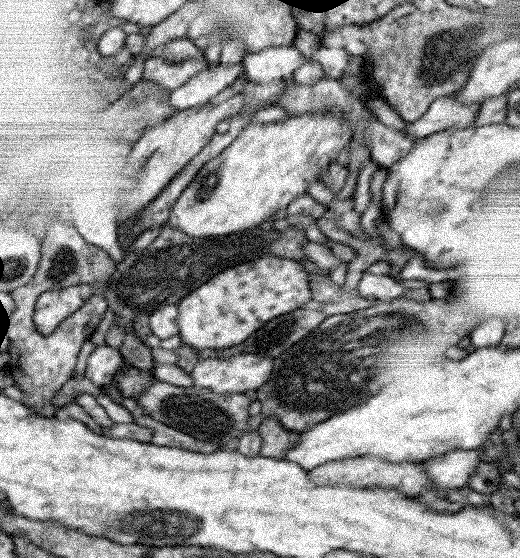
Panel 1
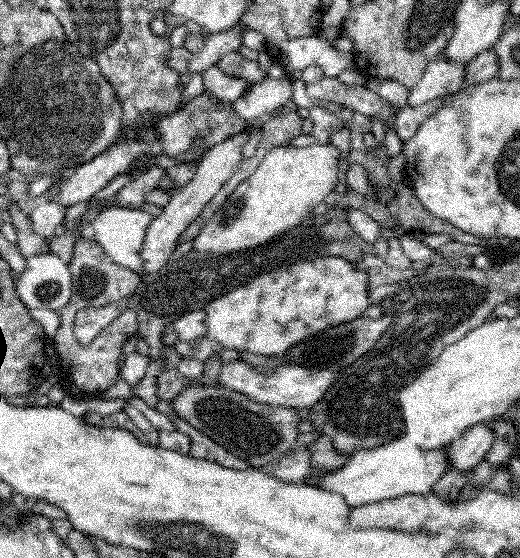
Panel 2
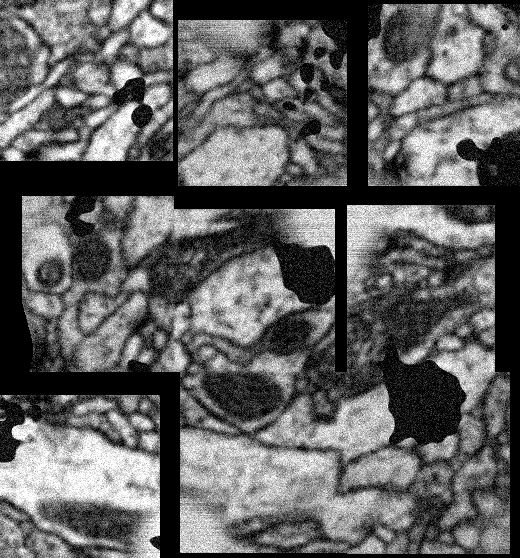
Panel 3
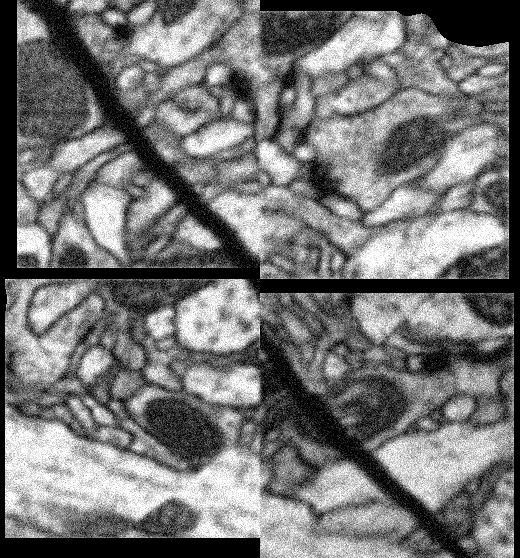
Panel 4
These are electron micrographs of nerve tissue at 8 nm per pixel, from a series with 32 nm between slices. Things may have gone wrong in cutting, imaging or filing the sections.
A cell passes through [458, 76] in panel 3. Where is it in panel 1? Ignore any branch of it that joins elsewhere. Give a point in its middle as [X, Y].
[498, 69]

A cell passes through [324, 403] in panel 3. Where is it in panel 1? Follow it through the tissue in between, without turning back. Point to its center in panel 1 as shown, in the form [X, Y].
[276, 443]

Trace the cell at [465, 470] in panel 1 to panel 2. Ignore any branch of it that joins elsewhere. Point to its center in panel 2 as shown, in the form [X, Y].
[469, 450]

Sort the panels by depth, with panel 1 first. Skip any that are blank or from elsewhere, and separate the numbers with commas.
1, 4, 2, 3

